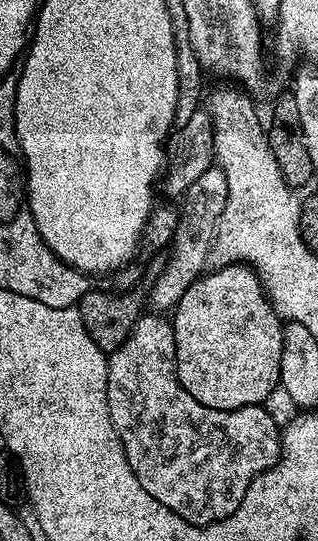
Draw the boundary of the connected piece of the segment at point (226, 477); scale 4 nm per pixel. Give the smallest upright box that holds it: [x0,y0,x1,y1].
[108,315,281,525]

